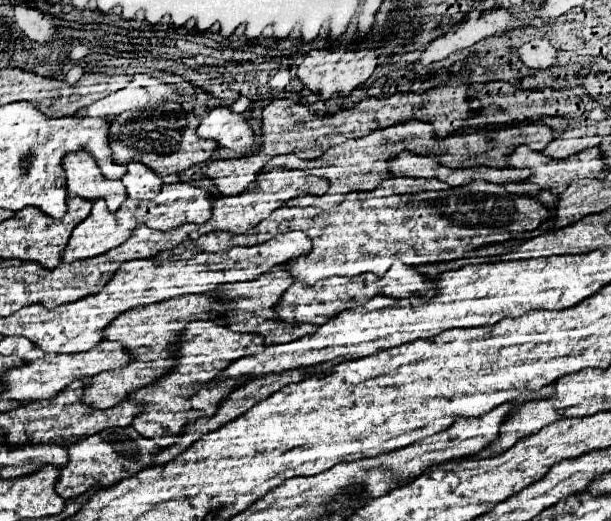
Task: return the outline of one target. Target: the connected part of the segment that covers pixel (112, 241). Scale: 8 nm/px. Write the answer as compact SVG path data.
M181 182L165 184L161 194L157 194L153 200L141 200L141 202L129 200L117 212L109 212L107 206L97 206L95 202L91 214L73 230L61 260L75 262L75 260L85 260L85 258L105 254L107 250L123 244L139 224L145 224L153 230L171 230L183 224L203 224L211 218L211 206L213 206L213 198L207 194L207 190Z

